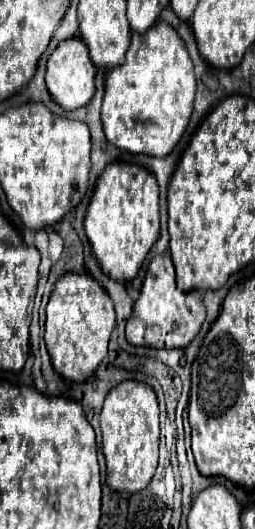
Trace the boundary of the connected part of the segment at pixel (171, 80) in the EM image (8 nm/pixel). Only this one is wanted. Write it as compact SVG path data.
M157 20L145 34L133 34L127 60L105 80L101 124L107 140L131 154L167 156L183 136L195 100L193 62L175 28Z

